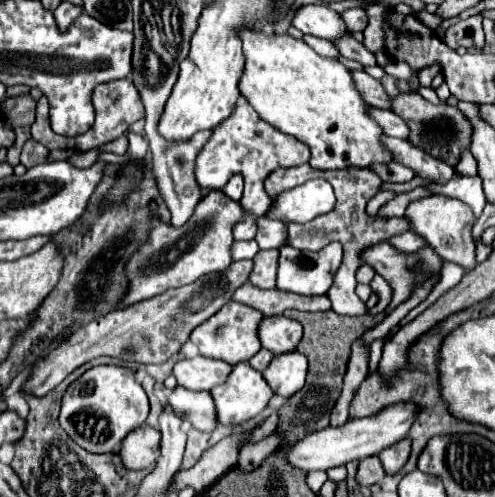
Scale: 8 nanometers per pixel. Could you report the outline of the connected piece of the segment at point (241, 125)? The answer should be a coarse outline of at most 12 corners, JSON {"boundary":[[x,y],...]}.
{"boundary":[[248,102],[214,128],[196,158],[202,188],[242,174],[246,211],[234,240],[252,240],[276,168],[310,160]]}

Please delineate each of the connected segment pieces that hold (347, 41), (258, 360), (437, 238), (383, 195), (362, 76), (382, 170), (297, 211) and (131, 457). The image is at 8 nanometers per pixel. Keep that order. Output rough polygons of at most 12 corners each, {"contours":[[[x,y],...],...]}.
{"contours":[[[350,34],[336,40],[344,58],[376,66],[374,54]],[[262,348],[250,358],[250,366],[264,372],[274,354]],[[442,194],[406,218],[444,260],[476,266],[468,204]],[[380,191],[367,206],[368,215],[375,216],[382,205],[394,198],[392,191]],[[352,72],[364,100],[380,110],[392,110],[392,100],[380,80]],[[372,166],[384,182],[408,182],[416,176],[412,168]],[[308,180],[280,192],[265,215],[306,224],[336,204],[332,186]],[[148,424],[132,430],[120,456],[130,470],[160,458],[160,430]]]}

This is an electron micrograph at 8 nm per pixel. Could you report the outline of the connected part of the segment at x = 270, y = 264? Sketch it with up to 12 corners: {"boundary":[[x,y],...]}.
{"boundary":[[278,250],[254,256],[250,282],[260,288],[276,286]]}

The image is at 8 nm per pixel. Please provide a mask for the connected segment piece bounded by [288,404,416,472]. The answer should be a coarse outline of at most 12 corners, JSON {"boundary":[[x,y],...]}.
{"boundary":[[392,404],[300,440],[300,470],[330,470],[400,442],[416,410]]}

